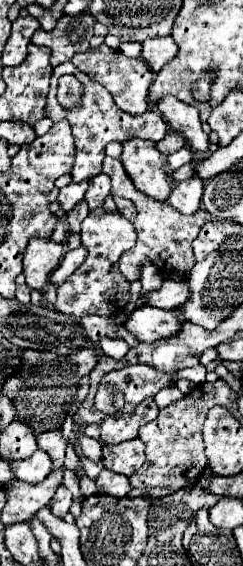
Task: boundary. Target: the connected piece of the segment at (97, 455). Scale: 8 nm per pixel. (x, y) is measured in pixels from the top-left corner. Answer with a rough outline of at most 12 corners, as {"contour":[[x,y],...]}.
{"contour":[[80,437],[80,451],[94,463],[102,461],[102,447],[92,437]]}

